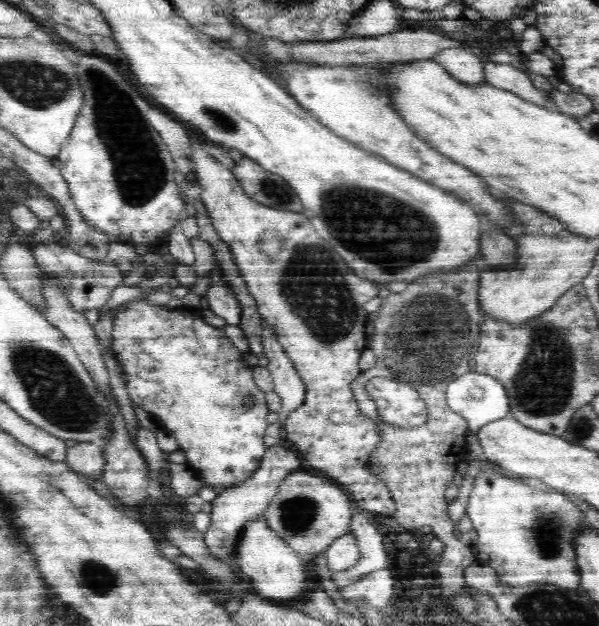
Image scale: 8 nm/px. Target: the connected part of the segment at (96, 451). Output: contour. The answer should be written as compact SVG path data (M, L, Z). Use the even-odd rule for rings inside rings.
M81 443L69 446L66 450L66 463L71 470L81 473L89 481L100 481L104 467L102 445L99 443Z

